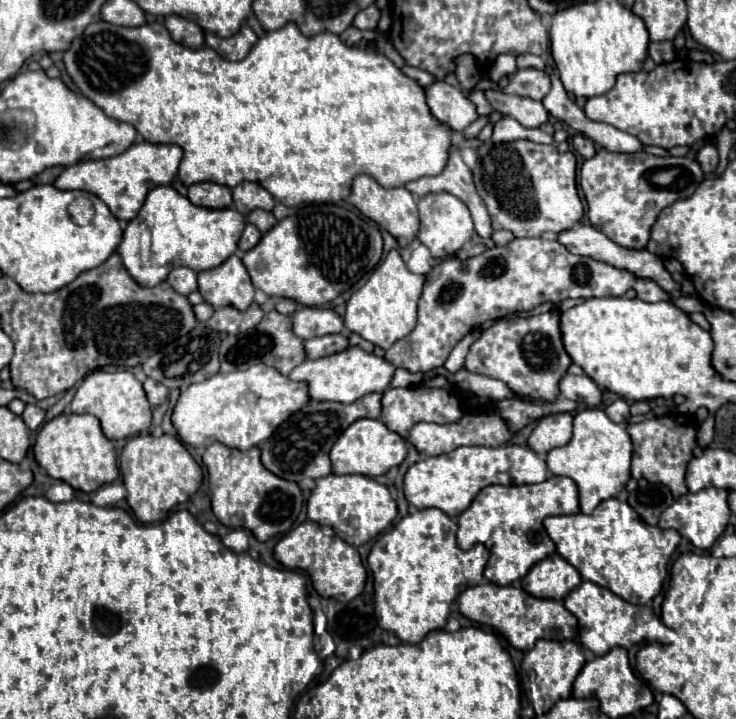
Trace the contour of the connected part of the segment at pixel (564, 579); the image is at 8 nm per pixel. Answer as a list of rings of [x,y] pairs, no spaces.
[[[558,552],[534,564],[526,578],[522,578],[522,588],[536,598],[564,600],[566,594],[582,584],[580,572],[570,566]]]

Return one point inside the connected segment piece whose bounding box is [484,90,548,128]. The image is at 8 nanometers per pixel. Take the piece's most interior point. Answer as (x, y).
(530, 113)

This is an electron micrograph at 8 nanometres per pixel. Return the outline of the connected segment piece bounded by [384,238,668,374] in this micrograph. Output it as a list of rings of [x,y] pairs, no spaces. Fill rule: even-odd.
[[[514,238],[506,246],[494,246],[482,254],[458,260],[456,256],[440,262],[426,274],[424,292],[418,302],[416,328],[386,350],[386,360],[396,368],[410,372],[430,372],[440,368],[450,350],[474,328],[486,320],[504,318],[506,312],[522,312],[540,306],[542,302],[562,302],[566,298],[592,296],[622,296],[634,288],[644,302],[668,300],[668,294],[652,280],[642,280],[626,270],[610,264],[574,256],[558,240],[544,238]]]

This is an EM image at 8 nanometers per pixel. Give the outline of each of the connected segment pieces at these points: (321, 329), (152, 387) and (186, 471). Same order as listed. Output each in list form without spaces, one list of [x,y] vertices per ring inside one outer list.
[[[300,308],[292,316],[294,334],[302,340],[344,332],[344,320],[330,308]]]
[[[150,378],[144,380],[144,390],[146,390],[148,402],[150,402],[152,406],[160,406],[160,404],[168,398],[166,386],[162,386],[160,382],[154,382],[154,380],[150,380]]]
[[[152,434],[130,438],[120,454],[120,472],[128,490],[126,500],[142,524],[164,520],[176,504],[186,502],[202,484],[202,468],[198,462],[176,436],[168,434],[160,438]]]

